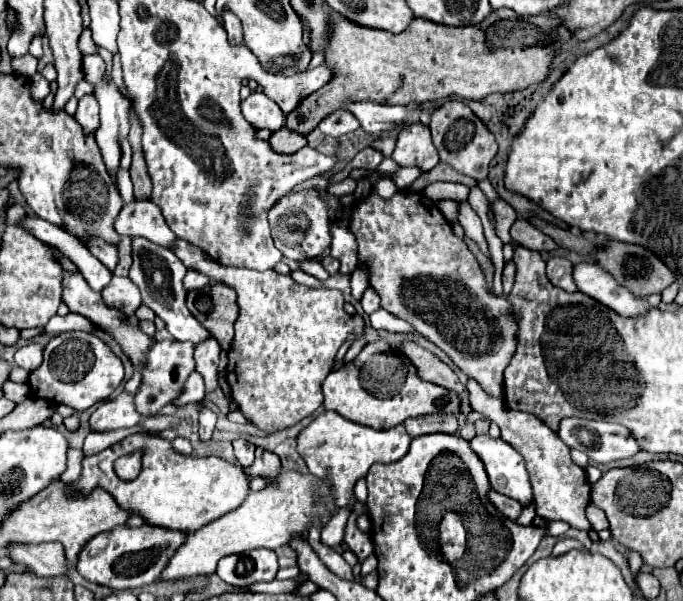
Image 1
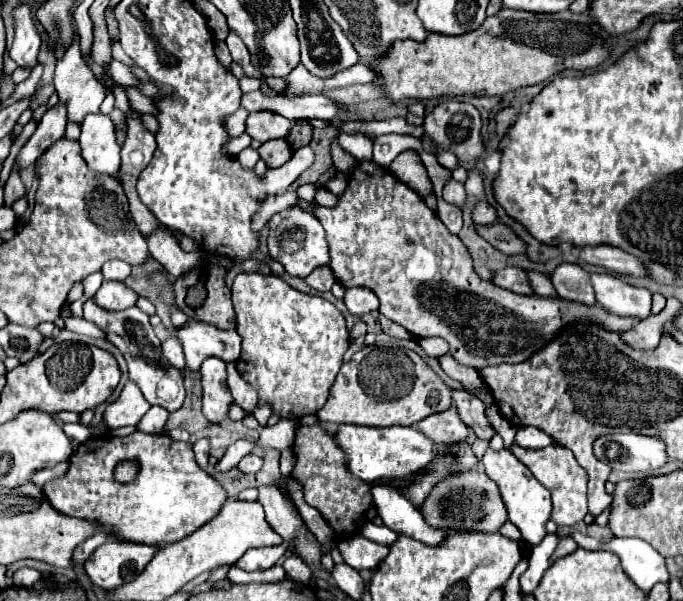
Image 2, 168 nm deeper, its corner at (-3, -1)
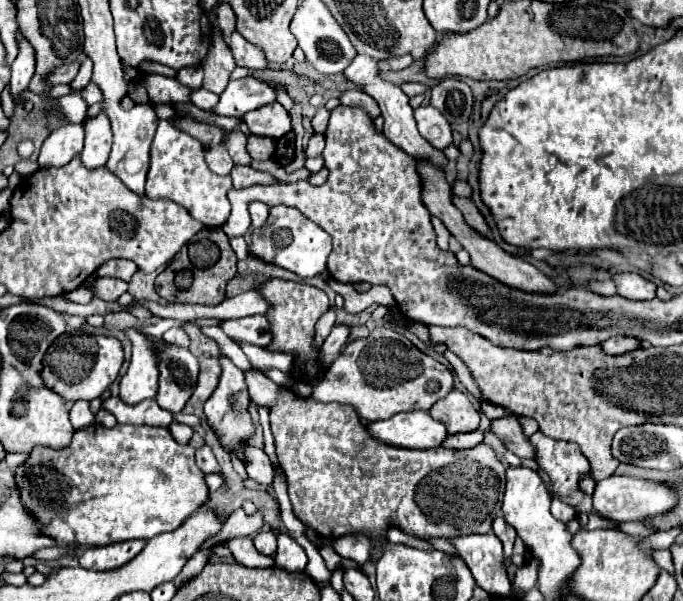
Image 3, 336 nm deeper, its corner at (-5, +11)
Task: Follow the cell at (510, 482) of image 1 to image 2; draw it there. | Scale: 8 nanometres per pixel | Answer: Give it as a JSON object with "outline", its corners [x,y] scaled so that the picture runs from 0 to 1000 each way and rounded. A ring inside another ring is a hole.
{"outline":[[[713,749],[710,759],[707,759],[707,779],[710,779],[710,789],[725,799],[725,805],[731,809],[734,815],[734,825],[736,825],[736,835],[742,842],[742,859],[745,859],[745,869],[751,869],[766,899],[772,899],[775,905],[789,905],[801,882],[798,882],[798,872],[807,859],[807,825],[804,825],[804,815],[798,809],[792,809],[775,779],[769,779],[769,772],[763,772],[748,752],[742,749]]]}

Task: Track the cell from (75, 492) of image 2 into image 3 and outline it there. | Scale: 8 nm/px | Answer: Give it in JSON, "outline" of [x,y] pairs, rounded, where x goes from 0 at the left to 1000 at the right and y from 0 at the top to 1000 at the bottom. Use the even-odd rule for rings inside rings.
{"outline":[[[133,705],[127,712],[119,712],[110,719],[104,739],[92,749],[75,749],[75,745],[51,745],[51,752],[45,752],[42,765],[28,775],[25,782],[25,805],[34,825],[34,839],[40,839],[40,845],[45,845],[45,852],[51,852],[51,859],[57,859],[57,869],[63,872],[63,885],[69,885],[72,892],[81,892],[86,905],[113,905],[113,908],[151,908],[151,905],[163,905],[163,902],[180,902],[180,899],[192,899],[192,895],[209,895],[218,899],[230,889],[239,885],[253,885],[259,882],[291,842],[300,839],[300,832],[306,829],[306,812],[297,799],[297,785],[288,779],[286,772],[286,745],[280,739],[262,739],[250,719],[245,712],[230,712],[230,709],[195,709],[195,705],[171,705],[168,712],[154,712],[148,705]]]}

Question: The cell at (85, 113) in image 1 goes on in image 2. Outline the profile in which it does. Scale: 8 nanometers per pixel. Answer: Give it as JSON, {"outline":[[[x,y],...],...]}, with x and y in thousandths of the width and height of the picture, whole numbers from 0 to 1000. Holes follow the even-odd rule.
{"outline":[[[130,190],[119,206],[119,260],[136,286],[171,293],[177,276],[177,243],[168,230],[168,213],[160,193]]]}

